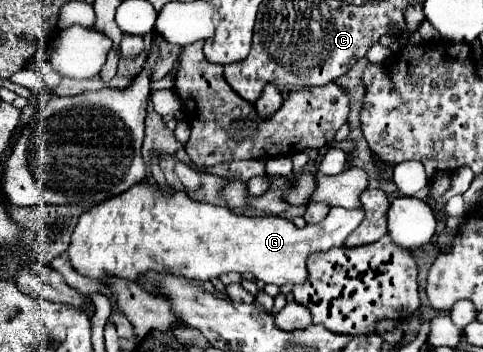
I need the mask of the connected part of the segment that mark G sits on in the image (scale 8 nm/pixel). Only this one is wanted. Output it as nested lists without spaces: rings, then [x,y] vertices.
[[[138,183],[130,187],[126,193],[110,197],[96,207],[84,211],[80,221],[72,233],[70,247],[66,257],[74,271],[90,279],[128,279],[140,283],[138,277],[154,271],[168,273],[186,279],[208,281],[210,277],[218,277],[230,271],[252,273],[256,279],[264,283],[304,283],[306,281],[306,259],[316,251],[328,251],[332,247],[340,247],[344,239],[360,225],[364,219],[364,209],[344,209],[332,207],[328,217],[320,223],[306,225],[306,229],[298,229],[292,221],[284,217],[242,217],[234,215],[228,207],[208,205],[190,199],[184,191],[168,195],[162,187],[150,183]]]

